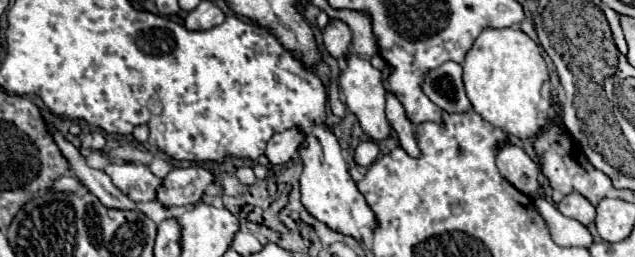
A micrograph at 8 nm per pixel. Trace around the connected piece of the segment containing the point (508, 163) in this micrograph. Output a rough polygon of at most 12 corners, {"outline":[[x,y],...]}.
{"outline":[[505,140],[497,148],[499,174],[537,198],[539,166]]}

